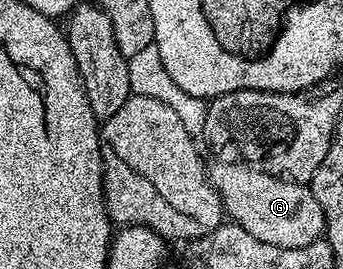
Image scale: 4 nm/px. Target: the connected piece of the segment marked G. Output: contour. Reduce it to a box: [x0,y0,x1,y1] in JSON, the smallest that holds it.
[209,160,325,249]

